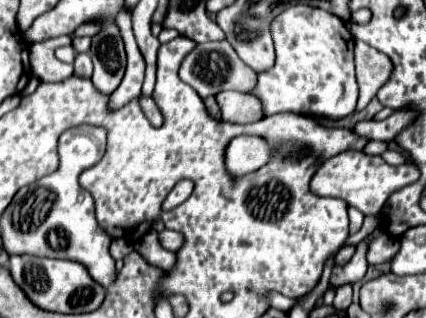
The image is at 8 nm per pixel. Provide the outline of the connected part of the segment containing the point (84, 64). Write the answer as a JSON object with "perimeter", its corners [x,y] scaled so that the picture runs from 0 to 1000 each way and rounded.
{"perimeter":[[[181,170],[176,176],[176,233],[190,233],[190,239],[214,239],[214,182],[209,170]]]}

